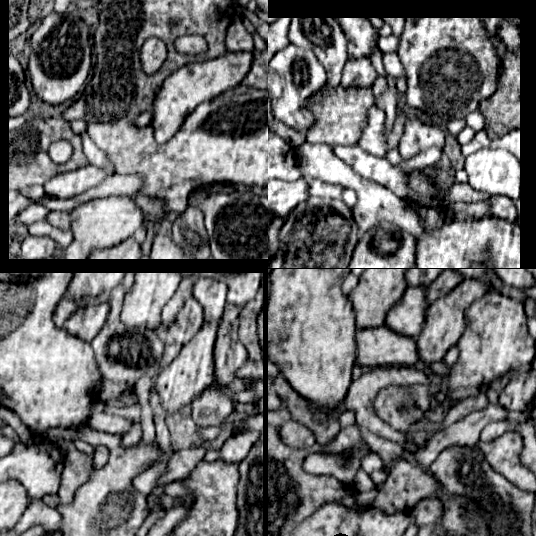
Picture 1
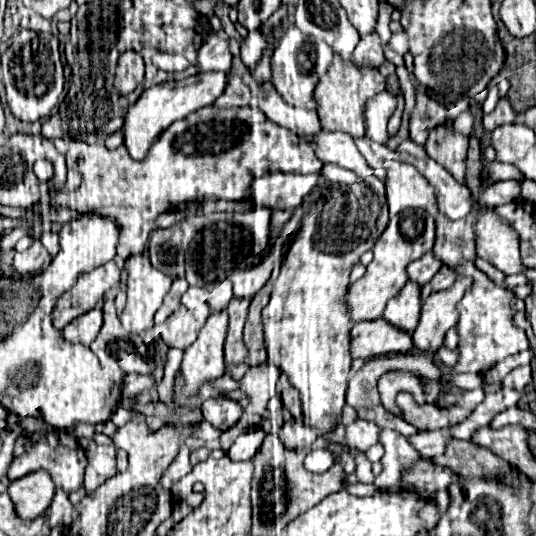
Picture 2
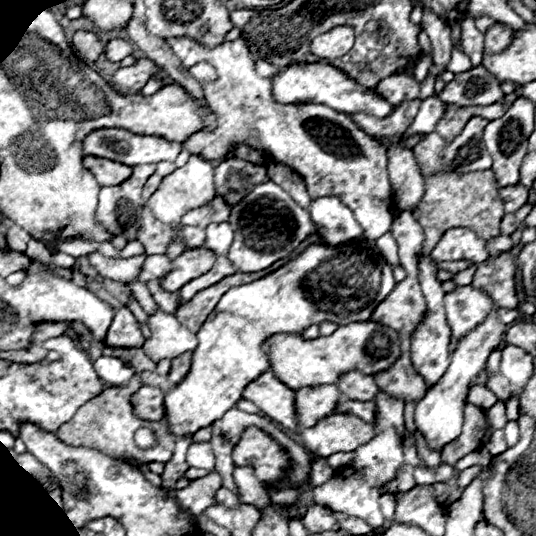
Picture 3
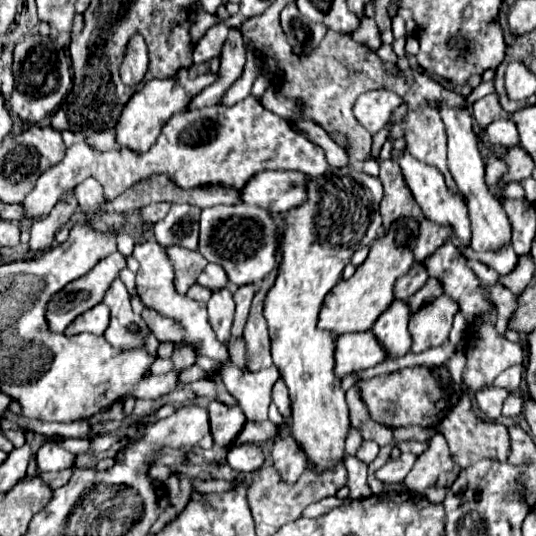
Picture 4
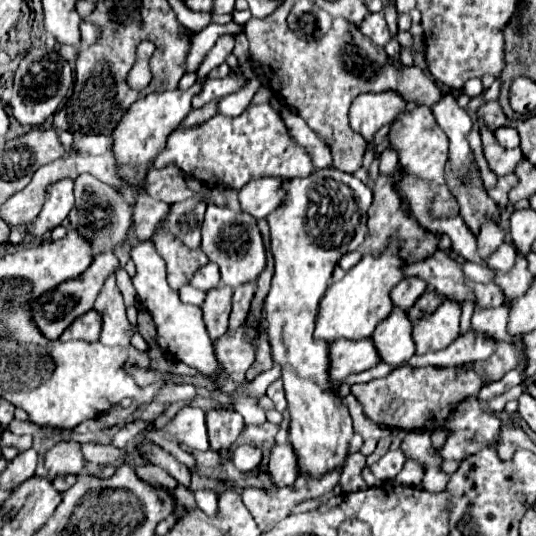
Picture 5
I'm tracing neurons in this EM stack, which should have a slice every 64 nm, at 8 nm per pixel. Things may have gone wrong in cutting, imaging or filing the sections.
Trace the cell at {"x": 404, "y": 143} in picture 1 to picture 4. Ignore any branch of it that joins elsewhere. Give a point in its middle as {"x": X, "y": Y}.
{"x": 322, "y": 85}

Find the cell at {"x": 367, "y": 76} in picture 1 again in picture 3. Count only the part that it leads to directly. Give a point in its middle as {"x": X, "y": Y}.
{"x": 514, "y": 198}

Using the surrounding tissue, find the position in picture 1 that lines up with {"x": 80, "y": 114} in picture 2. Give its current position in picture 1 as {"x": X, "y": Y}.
{"x": 102, "y": 98}

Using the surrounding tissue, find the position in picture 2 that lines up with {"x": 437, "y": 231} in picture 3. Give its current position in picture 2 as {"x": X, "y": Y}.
{"x": 350, "y": 123}

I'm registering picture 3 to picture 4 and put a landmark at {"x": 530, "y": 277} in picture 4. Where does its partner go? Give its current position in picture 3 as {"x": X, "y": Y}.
{"x": 435, "y": 478}

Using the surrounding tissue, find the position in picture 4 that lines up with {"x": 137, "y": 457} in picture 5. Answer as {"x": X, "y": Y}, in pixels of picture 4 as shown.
{"x": 136, "y": 454}

